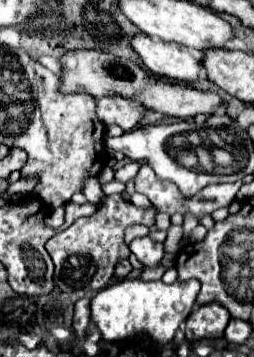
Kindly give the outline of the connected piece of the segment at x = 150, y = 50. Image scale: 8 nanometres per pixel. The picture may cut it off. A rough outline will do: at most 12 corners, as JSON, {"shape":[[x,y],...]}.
{"shape":[[138,34],[132,48],[160,78],[194,84],[202,52]]}

